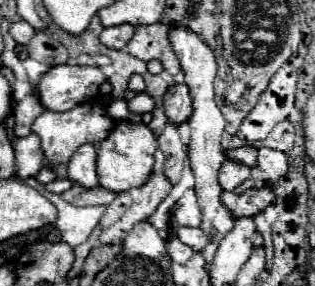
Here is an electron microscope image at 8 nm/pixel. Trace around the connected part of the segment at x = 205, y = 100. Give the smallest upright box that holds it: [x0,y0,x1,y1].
[169,27,235,265]

